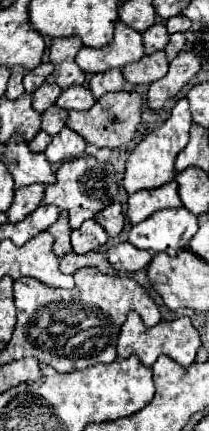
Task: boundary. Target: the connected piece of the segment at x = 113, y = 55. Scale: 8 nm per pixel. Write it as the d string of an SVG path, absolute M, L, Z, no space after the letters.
M117 20L113 42L103 48L83 46L77 52L77 64L83 72L95 74L95 72L107 72L111 68L123 68L125 64L137 62L143 56L145 52L141 34L123 24L121 20Z

